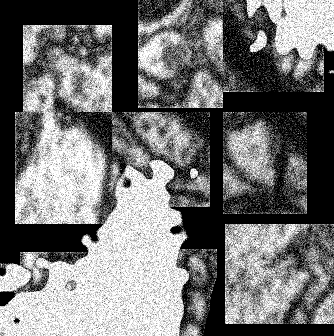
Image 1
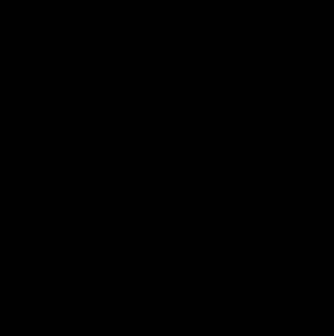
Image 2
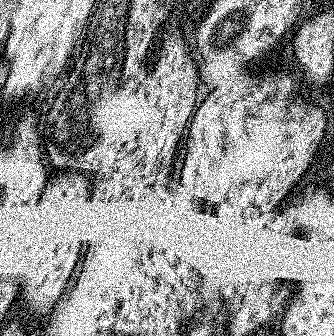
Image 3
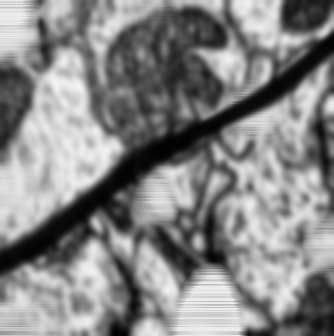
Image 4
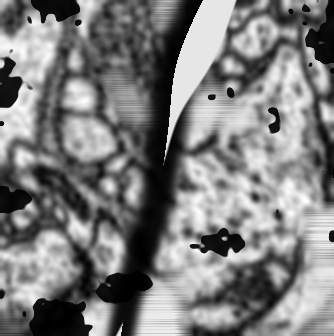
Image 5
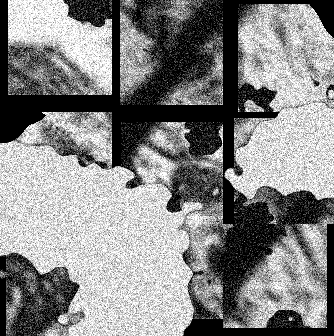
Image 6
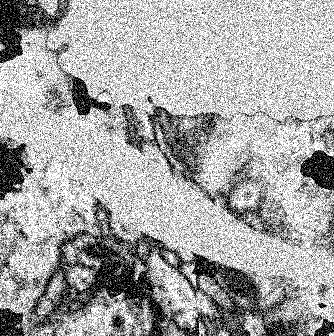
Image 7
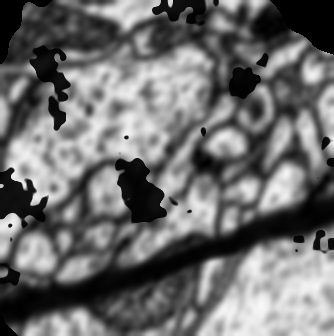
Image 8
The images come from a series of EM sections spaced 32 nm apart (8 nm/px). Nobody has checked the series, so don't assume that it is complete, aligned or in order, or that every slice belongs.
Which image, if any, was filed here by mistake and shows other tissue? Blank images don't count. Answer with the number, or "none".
3

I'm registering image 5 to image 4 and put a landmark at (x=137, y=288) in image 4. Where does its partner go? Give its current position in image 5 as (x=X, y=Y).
(x=91, y=270)

